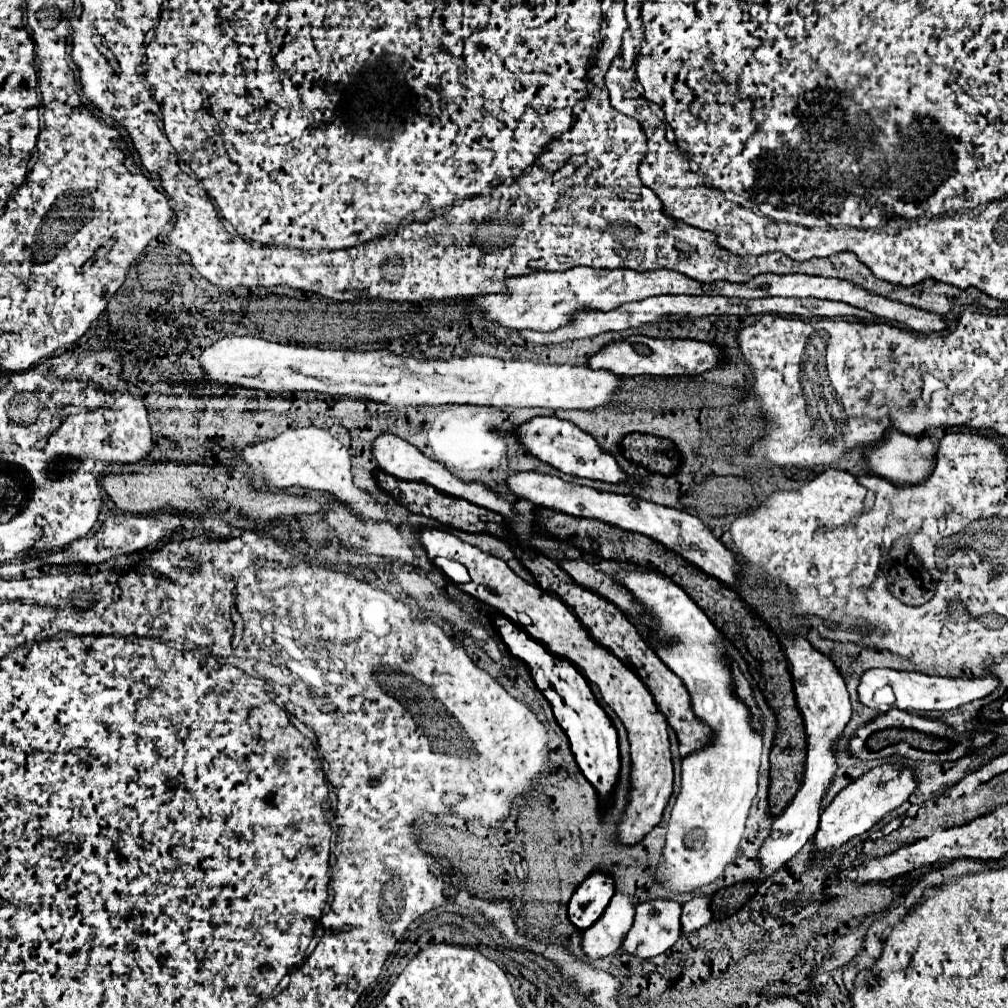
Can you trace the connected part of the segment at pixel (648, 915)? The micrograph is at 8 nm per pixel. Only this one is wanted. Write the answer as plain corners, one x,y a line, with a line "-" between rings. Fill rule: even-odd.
671,899
639,903
633,929
621,947
641,959
665,953
681,937
681,909
683,905

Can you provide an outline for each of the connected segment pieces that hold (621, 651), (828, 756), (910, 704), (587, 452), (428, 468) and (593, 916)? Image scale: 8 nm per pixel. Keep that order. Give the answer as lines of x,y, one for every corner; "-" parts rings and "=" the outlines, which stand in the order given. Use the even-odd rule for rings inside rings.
517,549
517,557
521,557
521,561
525,561
529,569
533,569
533,573
537,573
537,581
541,581
541,587
545,591
557,589
557,593
561,593
561,601
573,607
575,615
579,617
579,621
583,621
583,625
589,629
595,641
599,641
605,649
617,655
629,669
633,669
641,677
641,681
647,685
657,705
661,707
661,713
665,715
667,723
675,729
681,757
693,753
693,749
699,749
701,745
705,745
705,741
709,741
709,731
697,721
697,717
693,717
693,711
689,705
689,693
685,693
685,685
681,685
681,679
657,657
657,653
653,653
653,647
643,641
637,627
633,627
631,621
611,601
605,601
603,597
597,597
597,593
577,585
571,575
567,575
557,563
553,563
547,557
537,557
537,561
533,561
533,553
519,551
519,549
=
783,637
783,647
789,659
789,669
793,675
793,687
797,695
797,707
803,715
807,729
807,767
803,783
791,803
781,811
773,823
773,831
761,847
761,865
765,877
785,865
817,831
821,817
821,801
827,795
833,777
837,773
837,753
835,747
843,737
847,723
851,721
851,703
845,689
845,681
829,657
815,651
803,637
=
869,669
857,687
859,701
879,713
887,713
889,709
901,709
909,713
927,713
927,711
953,711
965,703
981,699
995,691
997,677
987,675
981,679
949,679
935,677
915,671
893,671
893,669
=
533,417
533,419
525,421
523,425
519,425
517,429
513,429
511,433
531,455
553,465
555,469
561,469
563,473
579,475
579,477
587,477
587,479
599,479
599,481
607,481
607,483
629,481
629,477
619,469
617,461
609,453
601,451
597,441
589,433
585,433
577,425
573,425
571,421
563,421
557,417
=
381,433
377,439
373,439
373,445
371,445
371,453
373,457
377,459
379,467
397,477
397,479
405,479
405,481
419,481
419,483
427,483
427,485
433,485
437,491
441,493
447,493
451,497
461,497
461,499
467,499
479,507
485,507
485,509
491,509
491,511
497,511
501,515
507,515
511,517
513,511
511,511
511,505
505,503
497,493
493,493
491,489
485,489
485,485
481,483
465,483
461,479
457,479
455,475
451,475
441,463
437,461
431,461
429,457
425,457
417,447
413,447
409,441
403,441
401,437
393,435
393,433
=
607,871
591,873
573,893
569,901
569,919
575,927
587,929
593,925
609,905
615,893
613,875

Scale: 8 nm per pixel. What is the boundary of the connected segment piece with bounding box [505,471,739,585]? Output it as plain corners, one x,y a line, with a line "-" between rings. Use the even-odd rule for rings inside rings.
513,473
505,479
507,489
521,497
531,501
537,507
549,507
573,517
587,517
587,519
597,519
609,525
615,525
619,529
625,531
633,531
633,533
641,533
647,535
651,539
657,539
659,543
663,543
667,549
675,551
677,555
681,555
683,559
691,561
693,565
701,567
705,573
717,577
719,581
733,585
735,583
735,575
737,575
737,561
733,557
733,553
719,541
713,537
713,533
691,513
687,511
679,511
679,509
671,509
671,507
663,507
633,495
617,495
617,493
603,493
585,485
575,485
575,483
567,483
561,477
555,475
543,475
543,473

